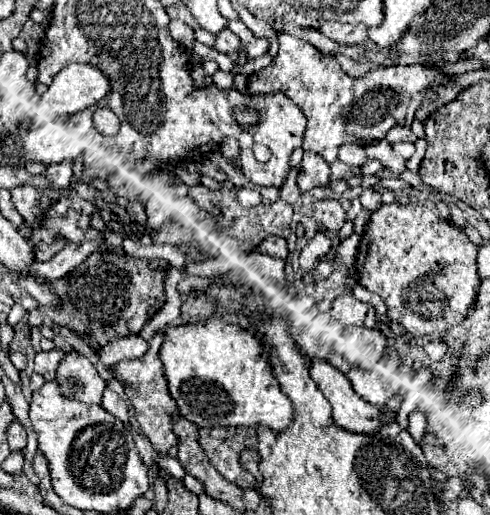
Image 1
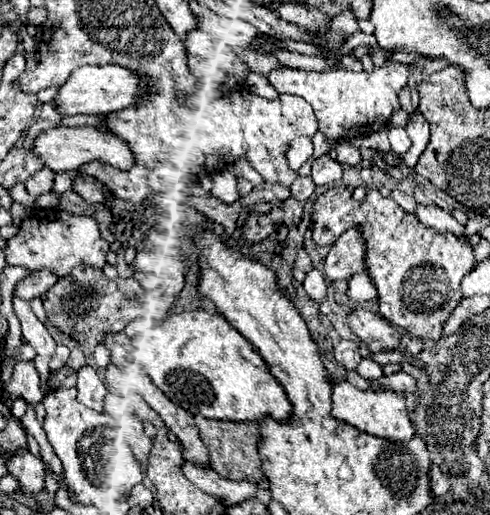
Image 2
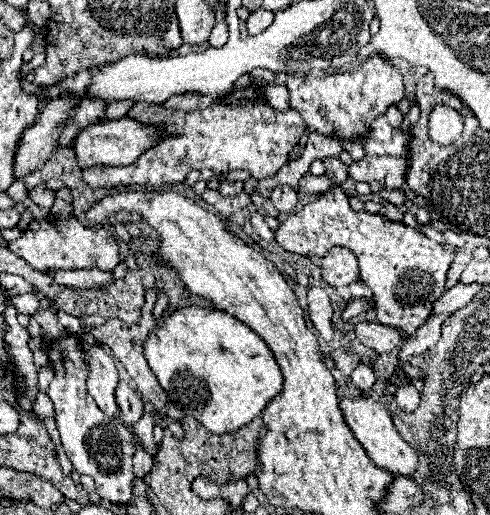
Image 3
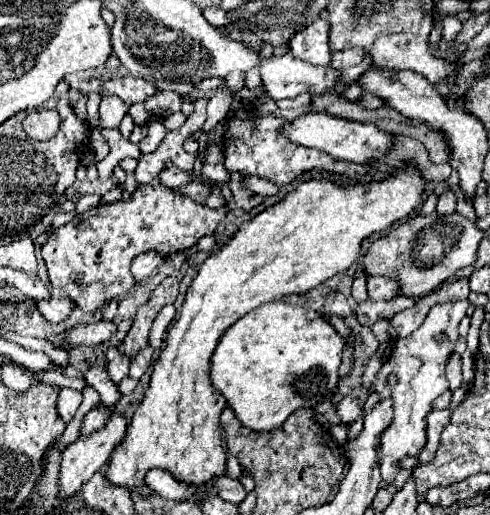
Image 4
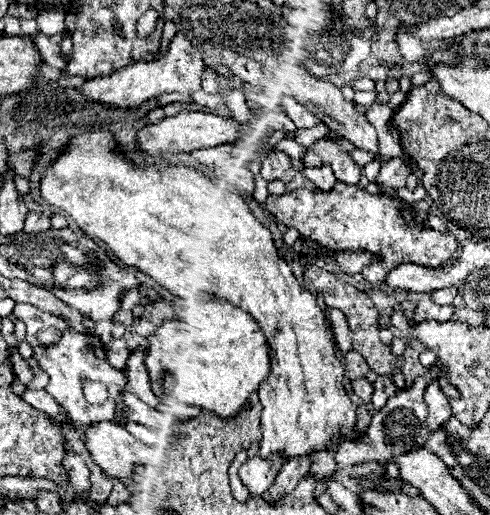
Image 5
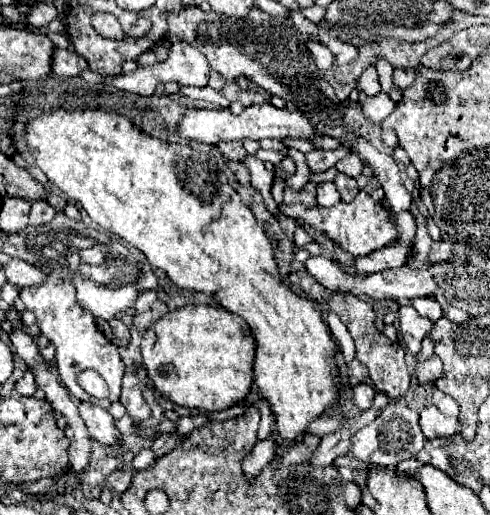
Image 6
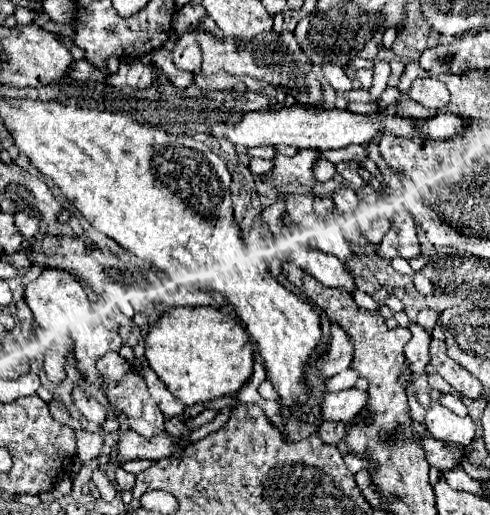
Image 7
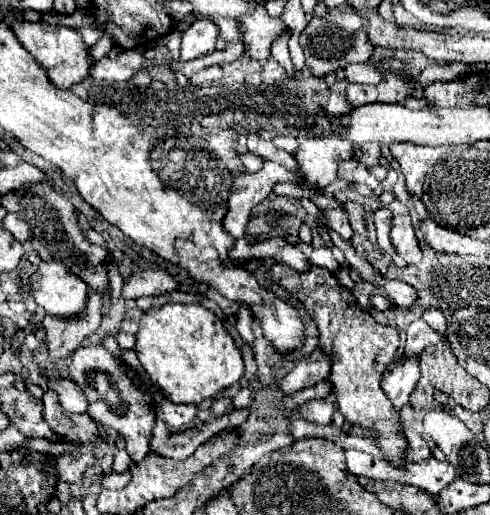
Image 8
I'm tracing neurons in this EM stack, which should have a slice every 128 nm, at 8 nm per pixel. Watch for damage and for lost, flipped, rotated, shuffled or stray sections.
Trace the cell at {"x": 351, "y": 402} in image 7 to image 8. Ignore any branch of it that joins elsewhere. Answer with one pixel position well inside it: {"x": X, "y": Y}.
{"x": 319, "y": 412}

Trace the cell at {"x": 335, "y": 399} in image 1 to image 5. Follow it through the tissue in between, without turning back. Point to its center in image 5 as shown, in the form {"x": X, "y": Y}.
{"x": 430, "y": 476}

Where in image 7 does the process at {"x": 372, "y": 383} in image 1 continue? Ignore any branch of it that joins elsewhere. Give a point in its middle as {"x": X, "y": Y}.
{"x": 440, "y": 423}

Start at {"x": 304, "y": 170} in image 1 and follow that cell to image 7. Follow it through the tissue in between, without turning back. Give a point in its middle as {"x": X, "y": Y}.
{"x": 323, "y": 206}

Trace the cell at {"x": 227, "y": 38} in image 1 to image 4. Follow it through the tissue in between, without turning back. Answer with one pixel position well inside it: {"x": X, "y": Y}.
{"x": 213, "y": 15}

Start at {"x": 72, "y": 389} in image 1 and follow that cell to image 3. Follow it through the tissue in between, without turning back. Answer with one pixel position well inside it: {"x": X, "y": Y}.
{"x": 103, "y": 370}

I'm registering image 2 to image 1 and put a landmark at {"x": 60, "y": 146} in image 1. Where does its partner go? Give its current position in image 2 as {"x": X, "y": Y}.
{"x": 45, "y": 149}

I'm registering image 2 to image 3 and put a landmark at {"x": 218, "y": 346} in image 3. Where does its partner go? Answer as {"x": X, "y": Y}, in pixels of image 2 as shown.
{"x": 210, "y": 341}

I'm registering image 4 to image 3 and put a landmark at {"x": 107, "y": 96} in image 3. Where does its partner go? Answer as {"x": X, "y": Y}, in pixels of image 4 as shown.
{"x": 384, "y": 96}

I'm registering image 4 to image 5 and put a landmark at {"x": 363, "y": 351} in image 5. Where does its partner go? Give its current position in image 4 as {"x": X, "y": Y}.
{"x": 128, "y": 354}

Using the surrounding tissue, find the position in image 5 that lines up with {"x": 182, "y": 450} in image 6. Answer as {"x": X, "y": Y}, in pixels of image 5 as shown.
{"x": 185, "y": 446}

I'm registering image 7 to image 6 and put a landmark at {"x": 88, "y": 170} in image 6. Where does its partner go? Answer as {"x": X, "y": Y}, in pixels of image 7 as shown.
{"x": 84, "y": 172}

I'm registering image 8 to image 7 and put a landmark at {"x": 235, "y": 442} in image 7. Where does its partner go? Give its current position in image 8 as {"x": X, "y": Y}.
{"x": 231, "y": 444}

